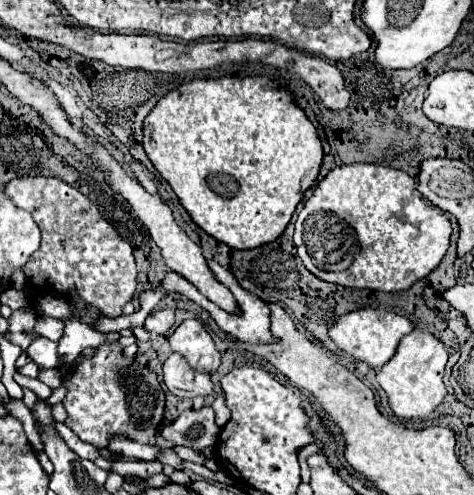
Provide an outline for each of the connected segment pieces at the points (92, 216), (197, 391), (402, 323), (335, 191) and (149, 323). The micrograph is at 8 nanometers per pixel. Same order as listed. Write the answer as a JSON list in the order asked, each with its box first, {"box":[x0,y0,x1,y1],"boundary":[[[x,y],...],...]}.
[{"box":[4,177,136,351],"boundary":[[[20,177],[12,179],[4,187],[4,195],[12,199],[18,207],[30,211],[36,225],[42,231],[42,243],[36,251],[34,259],[26,263],[22,269],[26,275],[24,295],[28,307],[12,311],[8,323],[6,339],[18,345],[22,351],[38,339],[34,333],[38,313],[34,309],[34,297],[50,287],[50,291],[60,297],[70,297],[76,291],[78,299],[98,309],[100,315],[118,317],[122,315],[122,307],[132,299],[136,289],[136,263],[132,255],[132,247],[118,235],[118,231],[108,223],[98,207],[84,197],[78,189],[60,181],[58,177]]]},{"box":[164,353,214,399],"boundary":[[[172,353],[164,361],[164,383],[170,389],[172,395],[180,399],[192,399],[192,397],[208,397],[214,395],[214,385],[210,381],[208,373],[194,371],[182,357]]]},{"box":[330,309,412,371],"boundary":[[[360,309],[360,311],[352,311],[342,315],[332,327],[330,327],[330,339],[348,355],[352,355],[354,359],[370,365],[374,371],[378,371],[380,367],[384,367],[396,353],[398,343],[404,335],[408,335],[412,331],[412,323],[396,313],[388,313],[388,311],[380,311],[380,309]]]},{"box":[294,165,452,291],"boundary":[[[340,165],[334,167],[312,191],[304,203],[294,231],[298,257],[306,269],[322,281],[376,289],[376,291],[404,291],[418,279],[424,279],[444,257],[450,243],[452,223],[446,213],[430,205],[416,189],[416,181],[398,169],[384,165]]]},{"box":[144,309,174,335],"boundary":[[[158,309],[146,317],[144,329],[156,335],[166,335],[174,325],[174,309]]]}]

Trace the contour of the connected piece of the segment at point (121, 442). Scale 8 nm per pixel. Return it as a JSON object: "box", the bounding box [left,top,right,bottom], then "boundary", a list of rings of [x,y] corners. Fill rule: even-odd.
{"box":[108,435,164,459],"boundary":[[[120,435],[112,437],[112,443],[108,443],[108,449],[114,453],[124,453],[128,457],[136,457],[136,459],[156,459],[164,449],[160,445],[142,445],[136,443],[134,439],[126,439]]]}

